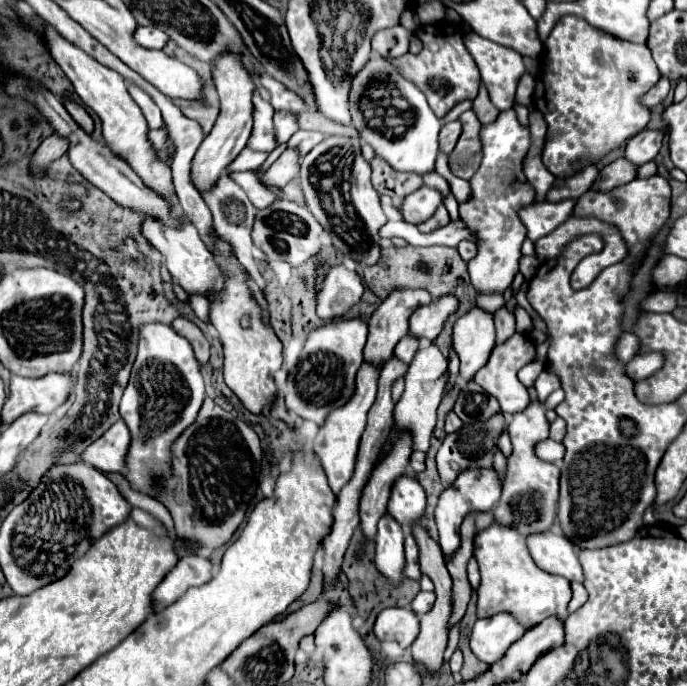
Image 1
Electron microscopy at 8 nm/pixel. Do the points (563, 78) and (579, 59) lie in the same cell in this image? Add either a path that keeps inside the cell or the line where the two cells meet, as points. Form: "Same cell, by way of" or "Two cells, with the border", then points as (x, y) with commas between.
Same cell, by way of (573, 52)

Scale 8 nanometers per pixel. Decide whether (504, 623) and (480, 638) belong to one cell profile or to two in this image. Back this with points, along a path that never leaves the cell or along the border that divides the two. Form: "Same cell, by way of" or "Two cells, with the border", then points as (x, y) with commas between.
Same cell, by way of (492, 630)

